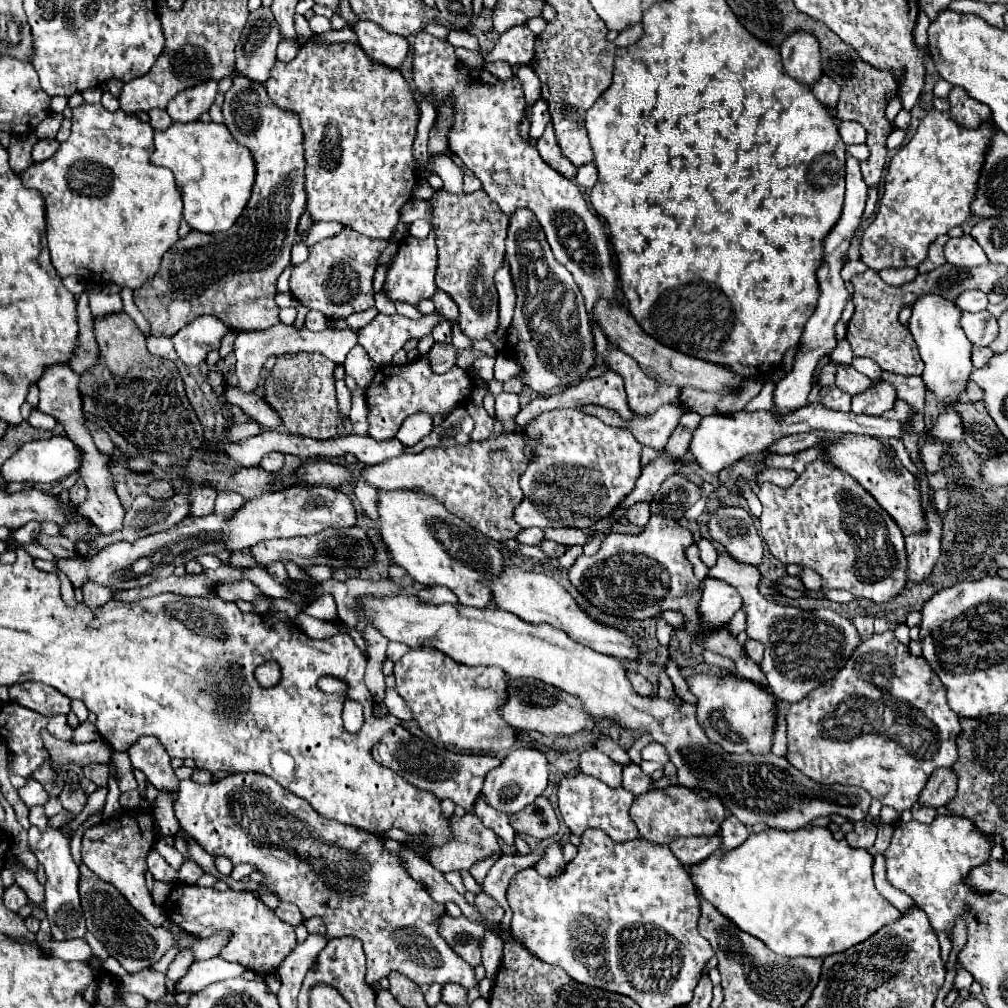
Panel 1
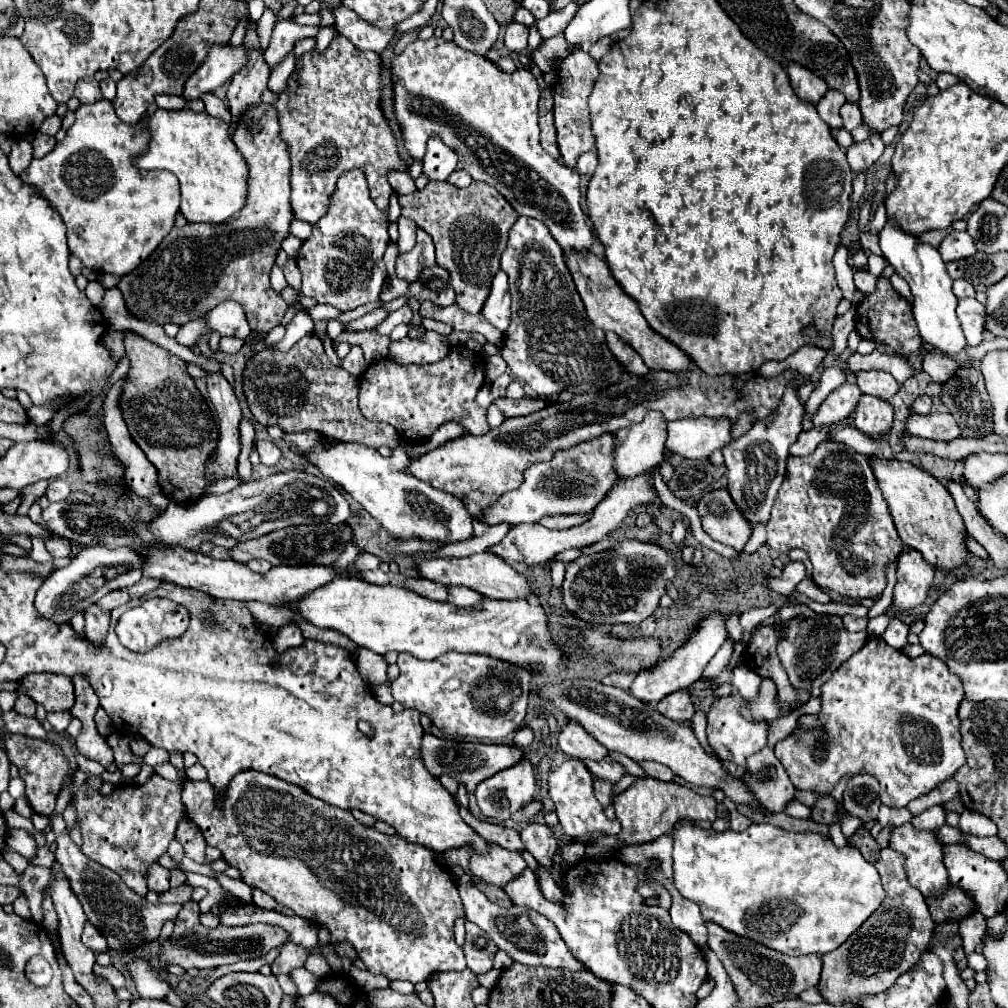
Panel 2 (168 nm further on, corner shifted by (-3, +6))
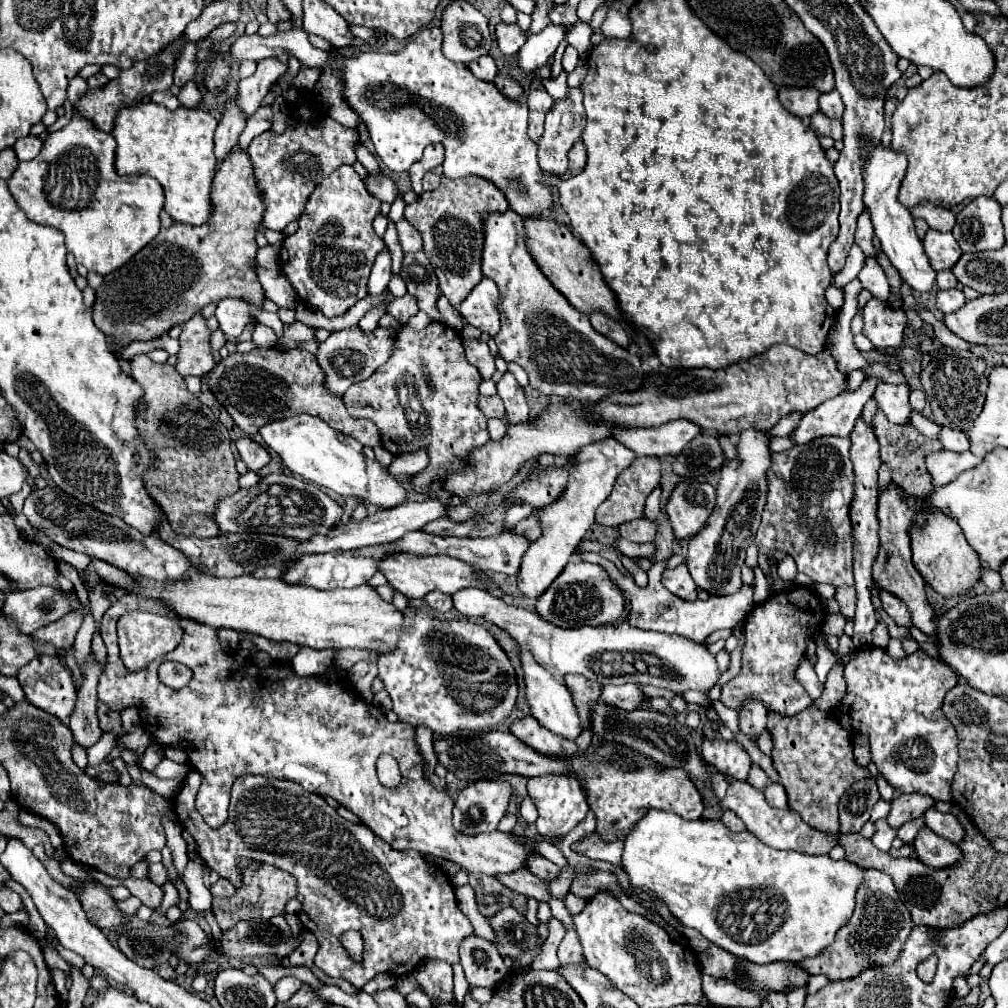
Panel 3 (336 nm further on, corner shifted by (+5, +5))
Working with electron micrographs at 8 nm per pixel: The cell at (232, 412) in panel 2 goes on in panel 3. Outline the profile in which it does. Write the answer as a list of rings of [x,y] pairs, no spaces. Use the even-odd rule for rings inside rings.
[[[195,313],[185,325],[183,325],[183,333],[179,337],[179,353],[177,353],[177,365],[175,369],[187,377],[187,375],[195,375],[195,377],[203,377],[205,373],[209,373],[215,365],[213,361],[213,353],[211,353],[211,329],[207,327],[207,319],[203,317],[203,313]]]

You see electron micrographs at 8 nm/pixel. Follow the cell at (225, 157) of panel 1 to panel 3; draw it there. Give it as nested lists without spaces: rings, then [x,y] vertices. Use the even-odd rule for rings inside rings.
[[[153,101],[123,107],[119,109],[111,129],[111,135],[117,141],[115,171],[119,175],[139,173],[157,179],[165,193],[163,209],[171,215],[171,219],[201,225],[211,213],[209,191],[217,169],[213,155],[215,127],[215,117],[201,109],[187,109],[179,105],[175,111],[169,111]]]

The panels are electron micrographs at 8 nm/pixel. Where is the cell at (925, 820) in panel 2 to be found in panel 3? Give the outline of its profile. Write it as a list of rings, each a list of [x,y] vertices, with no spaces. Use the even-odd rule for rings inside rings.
[[[917,819],[917,821],[907,821],[907,823],[905,823],[905,825],[897,831],[897,837],[899,837],[903,843],[911,843],[911,841],[913,841],[913,837],[917,835],[917,831],[919,831],[921,827],[925,827],[923,819]]]

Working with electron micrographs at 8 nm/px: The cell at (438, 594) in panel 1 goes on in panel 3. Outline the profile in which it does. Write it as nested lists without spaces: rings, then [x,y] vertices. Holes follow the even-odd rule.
[[[469,587],[461,589],[453,595],[455,609],[465,617],[483,617],[489,623],[509,631],[509,635],[525,649],[529,649],[535,657],[535,661],[545,667],[549,673],[553,673],[557,679],[563,679],[567,673],[579,673],[585,675],[591,681],[597,681],[599,685],[611,685],[611,683],[645,683],[669,689],[673,693],[685,693],[687,689],[695,689],[701,693],[711,691],[711,687],[719,681],[721,673],[717,667],[715,657],[707,651],[703,643],[689,641],[681,635],[669,635],[669,633],[657,633],[657,631],[643,631],[637,627],[631,627],[627,621],[619,627],[581,627],[581,629],[557,629],[555,625],[549,625],[537,617],[533,611],[525,611],[515,605],[507,605],[503,599],[493,599],[487,591]]]

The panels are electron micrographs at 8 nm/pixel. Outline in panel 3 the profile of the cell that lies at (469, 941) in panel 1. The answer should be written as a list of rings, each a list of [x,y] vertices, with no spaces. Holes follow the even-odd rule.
[[[477,935],[461,943],[461,965],[471,987],[493,989],[509,973],[497,947]]]

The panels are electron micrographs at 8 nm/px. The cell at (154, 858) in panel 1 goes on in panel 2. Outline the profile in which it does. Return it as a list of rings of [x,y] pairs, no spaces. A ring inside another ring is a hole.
[[[153,862],[149,866],[147,886],[149,890],[155,890],[155,892],[167,892],[169,890],[169,870],[163,868],[159,862]]]

